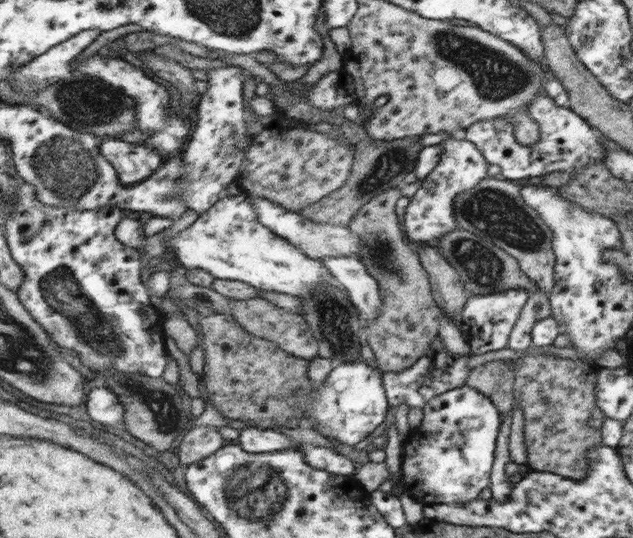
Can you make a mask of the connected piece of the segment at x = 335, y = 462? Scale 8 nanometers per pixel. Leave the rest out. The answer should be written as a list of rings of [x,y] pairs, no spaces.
[[[300,443],[298,449],[305,454],[306,462],[314,469],[322,469],[331,474],[354,476],[355,463],[349,457],[332,450],[310,443]]]

